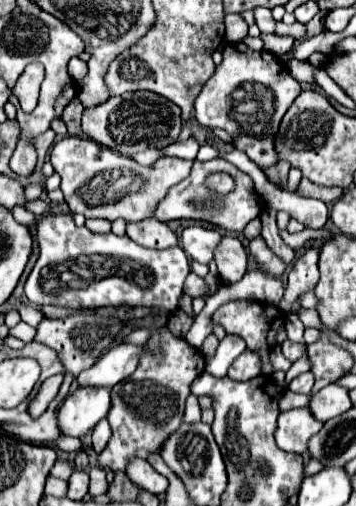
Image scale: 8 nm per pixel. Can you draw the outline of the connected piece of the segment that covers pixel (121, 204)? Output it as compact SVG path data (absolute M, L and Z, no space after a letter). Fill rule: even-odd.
M64 137L52 149L52 167L62 177L62 193L70 207L70 213L82 213L84 217L102 217L114 221L118 217L126 221L142 221L152 217L154 205L158 205L186 175L190 175L194 161L162 157L156 163L144 167L130 157L124 157L104 145L98 145L82 137Z

